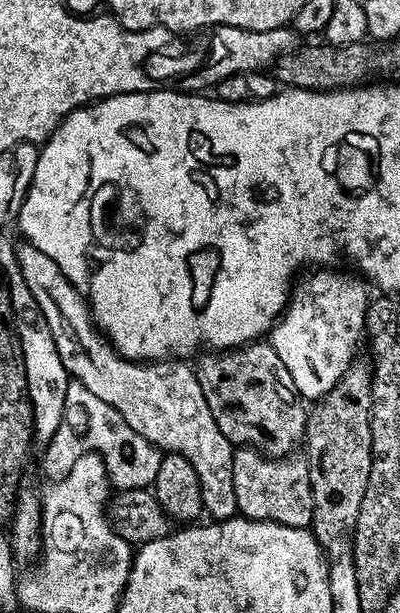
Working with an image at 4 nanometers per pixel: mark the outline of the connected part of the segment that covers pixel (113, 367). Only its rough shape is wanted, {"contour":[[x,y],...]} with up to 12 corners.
{"contour":[[46,252],[22,280],[69,379],[190,460],[209,519],[237,517],[234,447],[195,369],[122,358]]}

